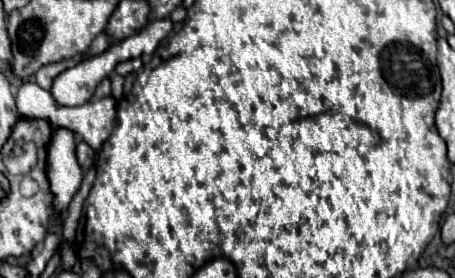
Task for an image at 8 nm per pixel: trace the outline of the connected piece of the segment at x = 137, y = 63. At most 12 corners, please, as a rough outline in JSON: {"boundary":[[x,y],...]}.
{"boundary":[[140,58],[121,62],[115,71],[128,75],[140,70],[143,66]]}

